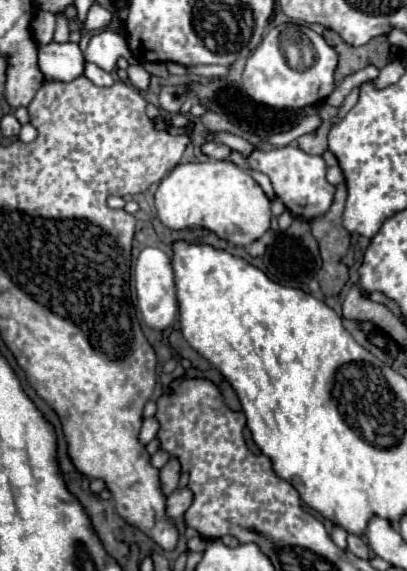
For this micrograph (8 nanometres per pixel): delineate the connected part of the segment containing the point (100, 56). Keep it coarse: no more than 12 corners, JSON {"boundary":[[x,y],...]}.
{"boundary":[[106,31],[90,39],[86,61],[104,71],[116,69],[116,61],[130,53],[126,39]]}

